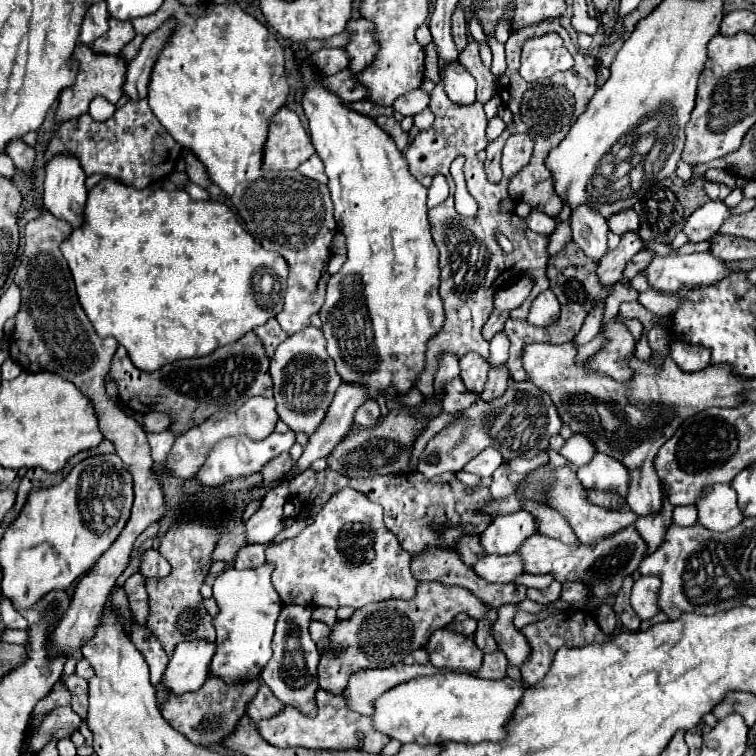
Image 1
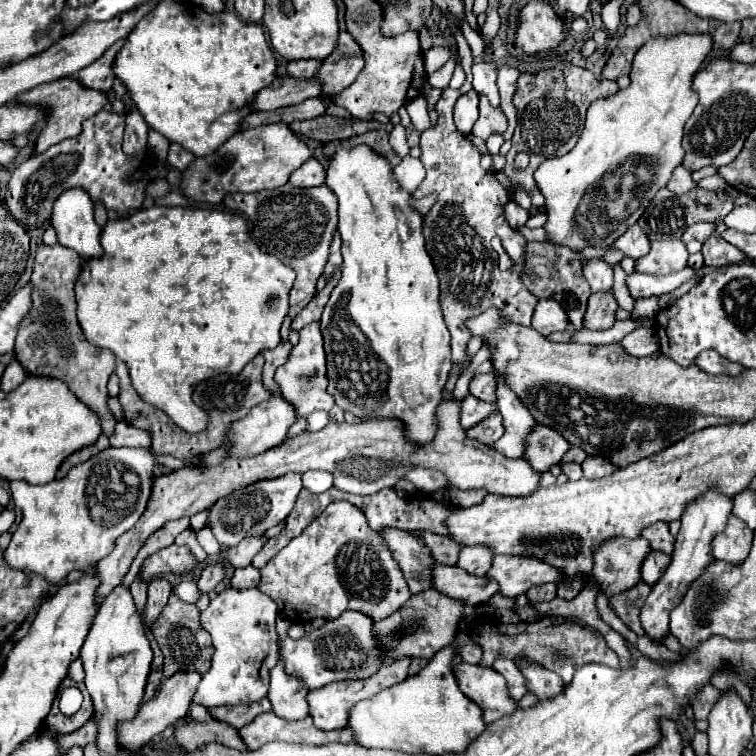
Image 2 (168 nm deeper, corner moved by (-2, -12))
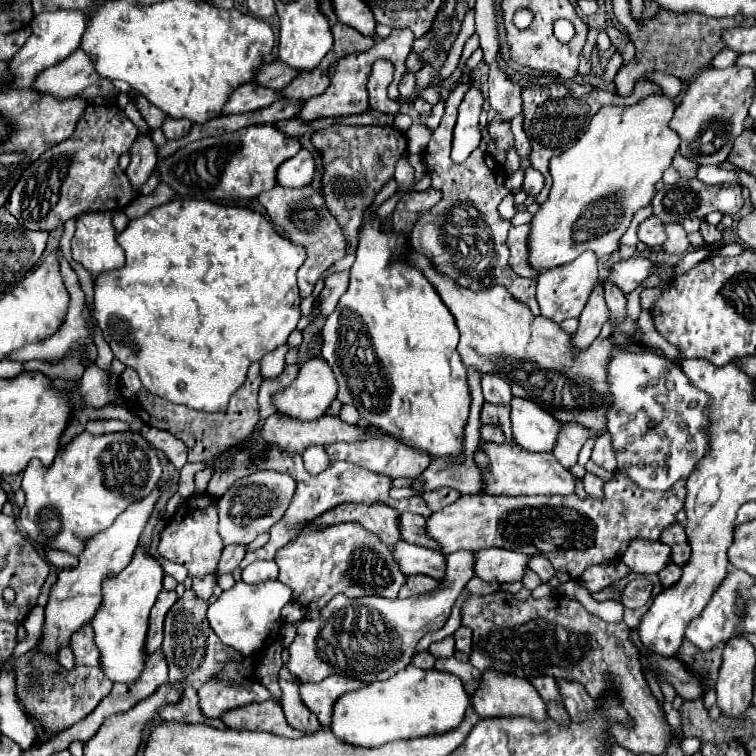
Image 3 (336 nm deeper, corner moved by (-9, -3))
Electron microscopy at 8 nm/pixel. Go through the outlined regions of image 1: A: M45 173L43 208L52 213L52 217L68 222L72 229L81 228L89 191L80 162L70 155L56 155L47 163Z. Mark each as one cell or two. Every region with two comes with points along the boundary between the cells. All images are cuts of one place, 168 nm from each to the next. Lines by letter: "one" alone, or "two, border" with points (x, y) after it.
A: one

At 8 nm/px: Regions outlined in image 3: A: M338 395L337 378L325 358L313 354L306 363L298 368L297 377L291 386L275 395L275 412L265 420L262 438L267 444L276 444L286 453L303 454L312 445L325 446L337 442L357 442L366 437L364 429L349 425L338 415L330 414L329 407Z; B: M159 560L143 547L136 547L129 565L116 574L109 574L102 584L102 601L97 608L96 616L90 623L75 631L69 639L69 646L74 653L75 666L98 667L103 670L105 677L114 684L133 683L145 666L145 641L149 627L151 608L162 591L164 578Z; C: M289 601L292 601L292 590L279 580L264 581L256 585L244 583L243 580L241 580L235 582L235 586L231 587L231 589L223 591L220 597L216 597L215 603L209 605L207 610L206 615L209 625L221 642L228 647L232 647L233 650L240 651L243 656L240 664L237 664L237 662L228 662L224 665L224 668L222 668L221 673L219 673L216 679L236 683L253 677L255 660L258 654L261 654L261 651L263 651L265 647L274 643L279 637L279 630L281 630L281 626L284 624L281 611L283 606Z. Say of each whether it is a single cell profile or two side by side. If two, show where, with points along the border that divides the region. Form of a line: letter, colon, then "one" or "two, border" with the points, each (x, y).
A: two, border (277, 413), (295, 417), (302, 421), (315, 418), (326, 412), (328, 413)
B: two, border (90, 622), (93, 630), (93, 642), (99, 653), (100, 667)
C: one

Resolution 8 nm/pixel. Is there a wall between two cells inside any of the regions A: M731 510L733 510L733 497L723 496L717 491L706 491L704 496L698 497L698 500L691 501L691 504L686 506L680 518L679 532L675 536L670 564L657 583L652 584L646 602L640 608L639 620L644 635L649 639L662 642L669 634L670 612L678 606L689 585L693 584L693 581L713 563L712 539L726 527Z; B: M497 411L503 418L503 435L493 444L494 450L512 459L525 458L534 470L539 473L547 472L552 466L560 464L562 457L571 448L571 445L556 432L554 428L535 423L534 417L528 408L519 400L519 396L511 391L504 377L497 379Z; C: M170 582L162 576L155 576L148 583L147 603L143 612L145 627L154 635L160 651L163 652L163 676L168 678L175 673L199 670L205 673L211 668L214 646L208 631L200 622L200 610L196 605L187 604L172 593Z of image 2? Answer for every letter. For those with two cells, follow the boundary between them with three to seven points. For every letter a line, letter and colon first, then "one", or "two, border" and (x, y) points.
A: one
B: two, border (534, 422), (532, 429), (524, 437), (523, 456)
C: two, border (171, 592), (165, 606), (150, 625), (150, 629)

